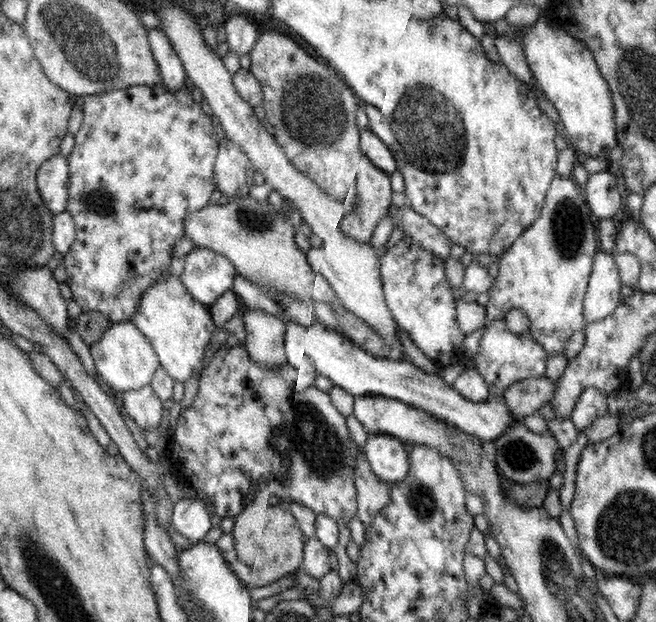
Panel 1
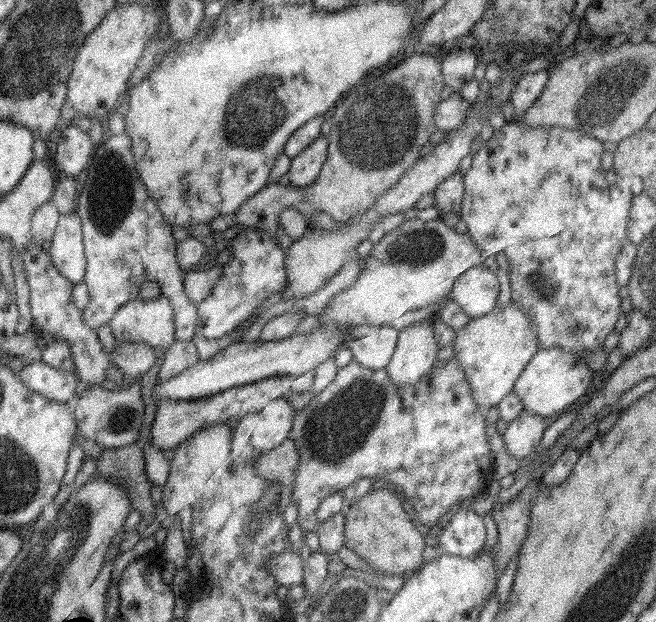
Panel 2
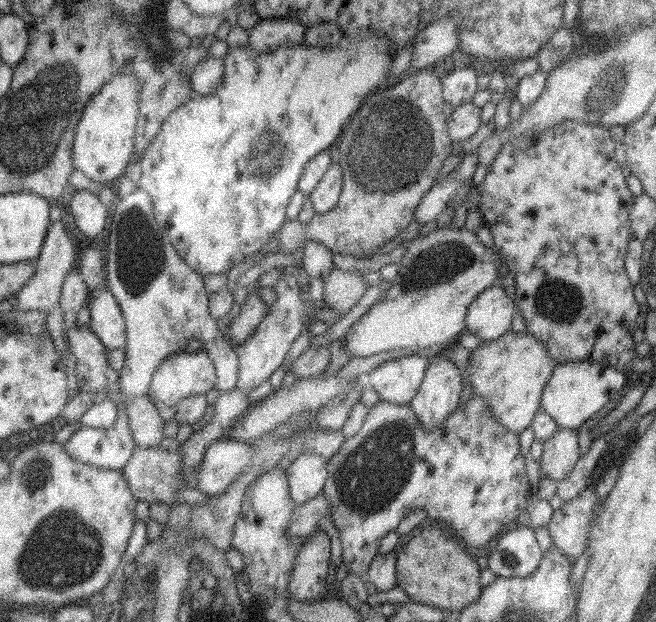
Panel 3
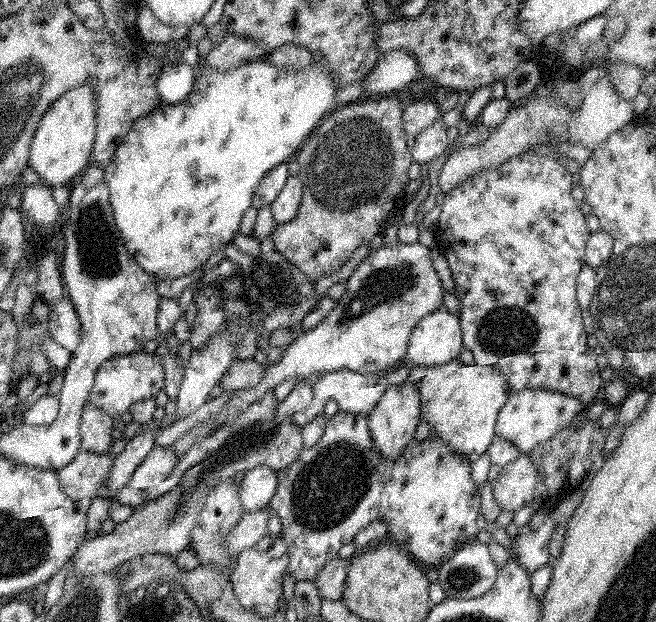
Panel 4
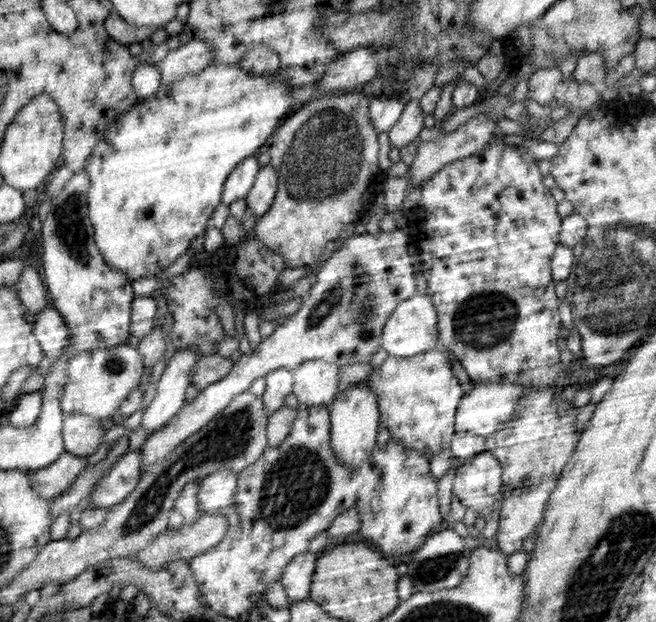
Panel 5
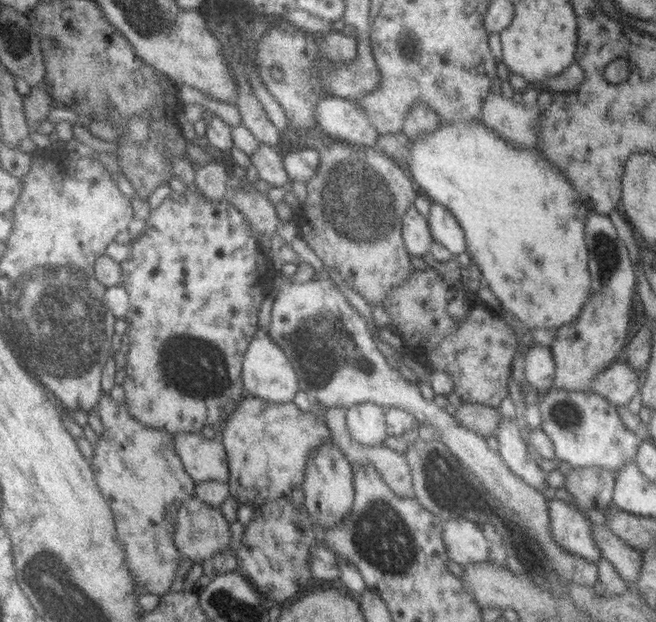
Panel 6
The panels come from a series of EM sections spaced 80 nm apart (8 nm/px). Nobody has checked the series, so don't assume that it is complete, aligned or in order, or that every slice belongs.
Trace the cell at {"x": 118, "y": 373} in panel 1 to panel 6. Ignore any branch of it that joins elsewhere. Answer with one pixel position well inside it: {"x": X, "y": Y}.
{"x": 204, "y": 460}

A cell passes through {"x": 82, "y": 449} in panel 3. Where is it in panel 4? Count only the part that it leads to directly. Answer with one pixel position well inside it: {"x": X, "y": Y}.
{"x": 118, "y": 302}

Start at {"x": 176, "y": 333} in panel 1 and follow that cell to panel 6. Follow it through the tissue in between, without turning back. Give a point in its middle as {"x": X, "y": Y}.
{"x": 267, "y": 445}

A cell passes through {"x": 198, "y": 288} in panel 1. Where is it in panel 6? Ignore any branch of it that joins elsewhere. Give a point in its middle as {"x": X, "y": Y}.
{"x": 265, "y": 375}

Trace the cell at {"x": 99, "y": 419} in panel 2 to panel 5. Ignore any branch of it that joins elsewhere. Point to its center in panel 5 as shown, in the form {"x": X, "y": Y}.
{"x": 51, "y": 483}

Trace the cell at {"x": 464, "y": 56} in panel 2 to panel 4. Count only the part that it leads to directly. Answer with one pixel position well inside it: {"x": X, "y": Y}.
{"x": 419, "y": 116}

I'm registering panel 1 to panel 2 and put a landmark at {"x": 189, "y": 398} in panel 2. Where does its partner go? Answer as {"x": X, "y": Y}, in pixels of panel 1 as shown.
{"x": 460, "y": 427}

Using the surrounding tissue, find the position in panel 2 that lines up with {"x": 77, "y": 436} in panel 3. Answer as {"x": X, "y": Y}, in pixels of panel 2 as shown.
{"x": 26, "y": 368}

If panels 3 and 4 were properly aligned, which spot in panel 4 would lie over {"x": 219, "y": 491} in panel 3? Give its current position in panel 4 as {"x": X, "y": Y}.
{"x": 177, "y": 491}

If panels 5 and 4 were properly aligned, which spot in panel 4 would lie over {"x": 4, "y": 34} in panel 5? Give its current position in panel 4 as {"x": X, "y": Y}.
{"x": 33, "y": 34}

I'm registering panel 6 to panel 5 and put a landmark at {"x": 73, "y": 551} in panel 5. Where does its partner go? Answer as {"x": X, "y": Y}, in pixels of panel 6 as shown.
{"x": 602, "y": 599}

